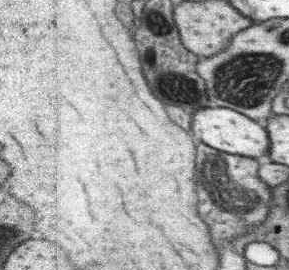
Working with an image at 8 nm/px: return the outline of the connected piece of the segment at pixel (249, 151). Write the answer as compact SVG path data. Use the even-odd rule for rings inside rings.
M216 107L216 109L200 109L194 115L194 137L202 139L202 143L206 146L216 147L218 151L224 153L244 155L244 157L256 157L260 161L260 157L264 157L270 149L270 137L266 133L266 129L256 123L254 119L246 117L243 112L232 111L228 107Z

